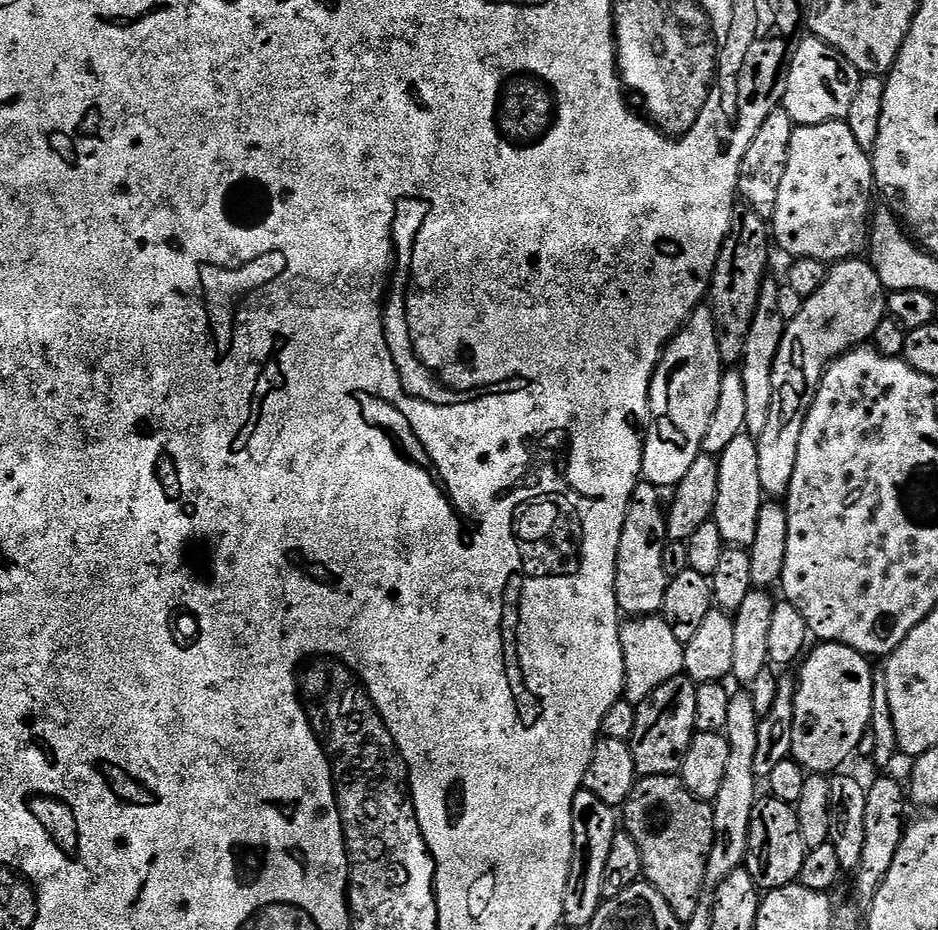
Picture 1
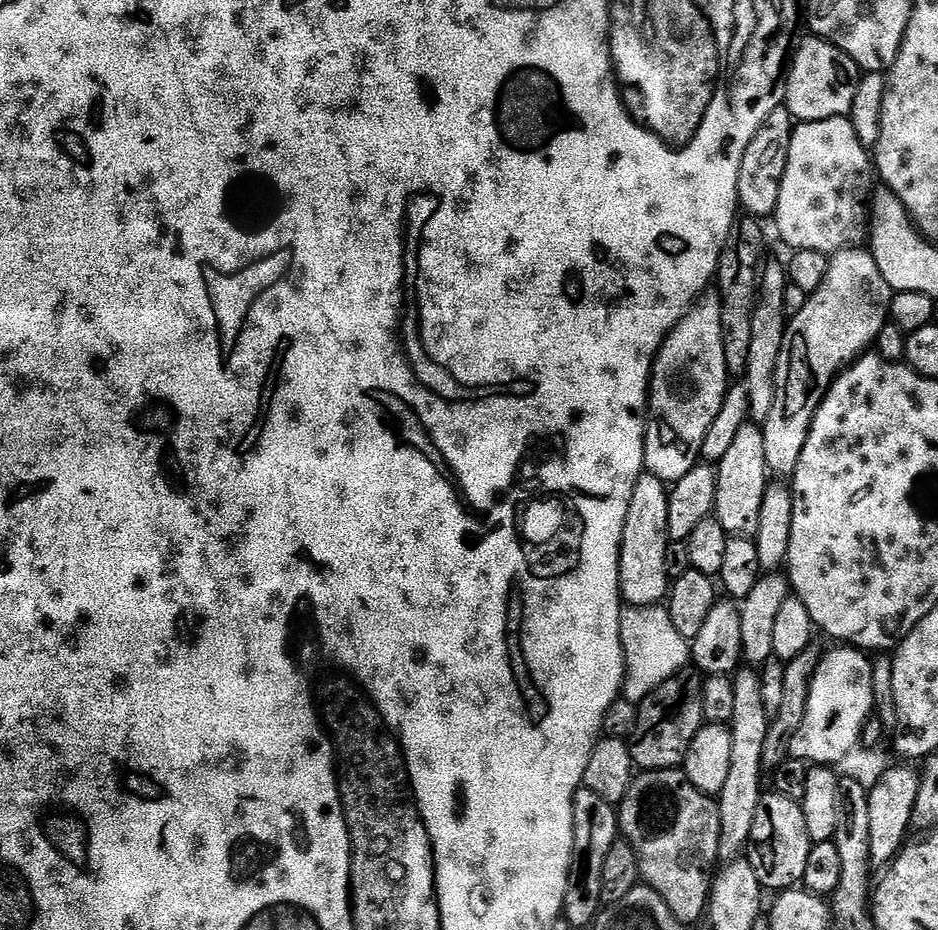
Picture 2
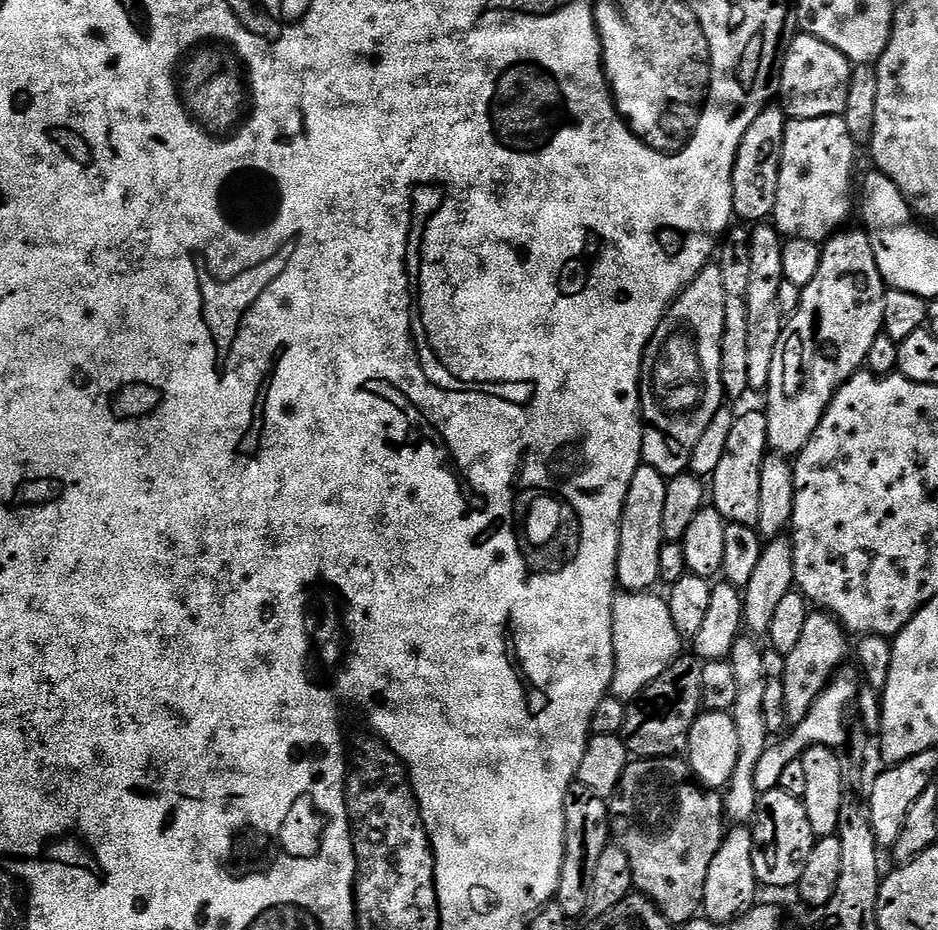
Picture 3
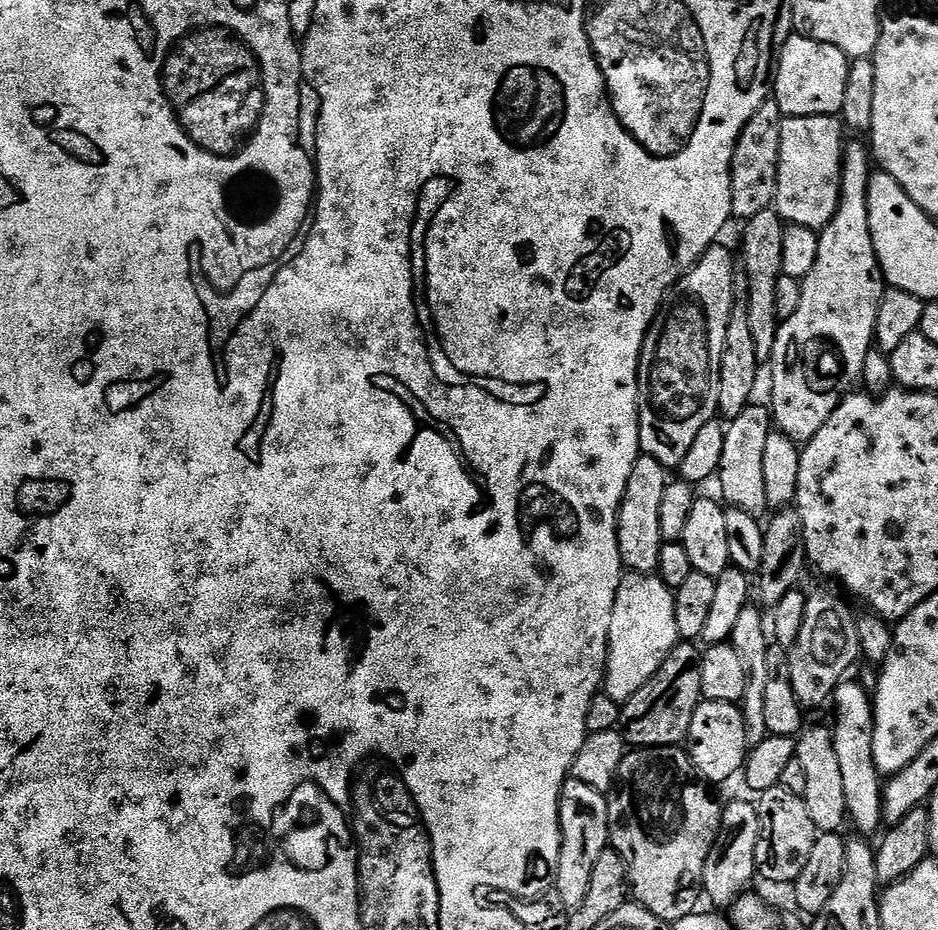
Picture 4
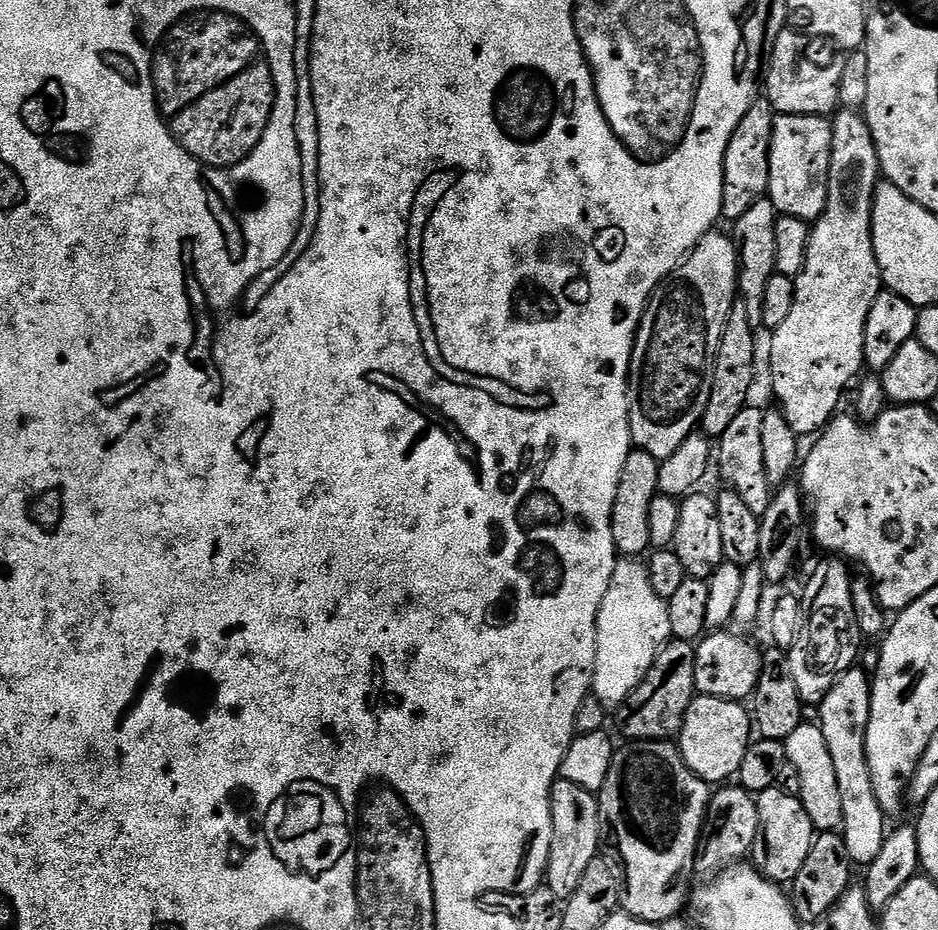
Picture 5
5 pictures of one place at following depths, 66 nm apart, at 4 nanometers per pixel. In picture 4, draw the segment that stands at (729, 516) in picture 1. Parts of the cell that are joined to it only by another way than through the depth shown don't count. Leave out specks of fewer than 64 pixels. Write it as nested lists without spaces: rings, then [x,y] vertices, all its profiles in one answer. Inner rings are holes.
[[[750,404],[738,418],[729,421],[722,442],[722,462],[718,473],[721,492],[719,495],[725,505],[744,510],[746,514],[757,518],[763,517],[769,511],[766,502],[766,481],[762,462],[766,438],[769,437],[771,431],[771,411],[765,405],[762,407]]]

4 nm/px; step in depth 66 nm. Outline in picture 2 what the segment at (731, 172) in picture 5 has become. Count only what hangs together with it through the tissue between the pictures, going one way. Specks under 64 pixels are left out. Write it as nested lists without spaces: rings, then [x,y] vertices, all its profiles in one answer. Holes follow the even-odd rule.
[[[787,107],[774,109],[770,118],[762,122],[758,134],[746,146],[746,154],[742,154],[742,166],[738,170],[739,207],[749,216],[757,218],[771,217],[778,206],[778,194],[782,190],[782,178],[786,174],[786,162],[790,158],[790,138],[794,121]]]

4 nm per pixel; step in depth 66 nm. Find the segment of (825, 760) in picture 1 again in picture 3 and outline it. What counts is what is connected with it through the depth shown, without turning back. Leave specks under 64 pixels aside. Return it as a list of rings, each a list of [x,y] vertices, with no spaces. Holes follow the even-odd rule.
[[[841,670],[836,673],[828,689],[814,702],[810,714],[806,714],[806,718],[802,723],[795,725],[791,729],[792,733],[789,731],[783,737],[785,740],[781,744],[776,744],[776,742],[769,743],[767,750],[762,754],[762,758],[758,758],[758,766],[756,767],[757,785],[779,785],[782,770],[786,766],[790,766],[790,762],[799,760],[808,748],[822,747],[829,750],[840,750],[840,747],[843,746],[848,738],[848,711],[853,711],[858,695],[857,673],[848,671]]]

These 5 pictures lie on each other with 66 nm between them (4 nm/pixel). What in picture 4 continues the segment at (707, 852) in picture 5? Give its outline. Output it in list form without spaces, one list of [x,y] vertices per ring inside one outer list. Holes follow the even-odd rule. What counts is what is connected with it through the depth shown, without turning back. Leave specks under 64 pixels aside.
[[[751,799],[732,800],[729,804],[723,805],[720,814],[720,832],[716,835],[716,841],[702,870],[703,895],[710,903],[717,904],[712,905],[717,909],[724,910],[735,904],[738,897],[745,895],[747,888],[744,887],[752,879],[754,881],[757,879],[756,847],[759,833],[758,814]]]

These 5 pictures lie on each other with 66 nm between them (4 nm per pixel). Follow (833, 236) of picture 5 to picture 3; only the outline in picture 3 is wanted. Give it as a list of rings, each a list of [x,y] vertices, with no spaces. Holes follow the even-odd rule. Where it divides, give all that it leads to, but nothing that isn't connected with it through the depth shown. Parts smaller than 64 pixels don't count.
[[[848,231],[837,232],[823,245],[818,274],[814,274],[814,282],[810,282],[810,286],[802,289],[800,308],[794,315],[787,317],[784,334],[774,350],[774,366],[770,366],[770,378],[766,389],[768,447],[773,453],[785,458],[800,455],[806,442],[810,442],[814,430],[818,430],[818,422],[822,422],[828,403],[836,396],[836,391],[855,372],[865,367],[870,345],[874,343],[874,338],[882,335],[886,285],[878,270],[878,262],[874,262],[874,250],[870,246],[867,231]]]

